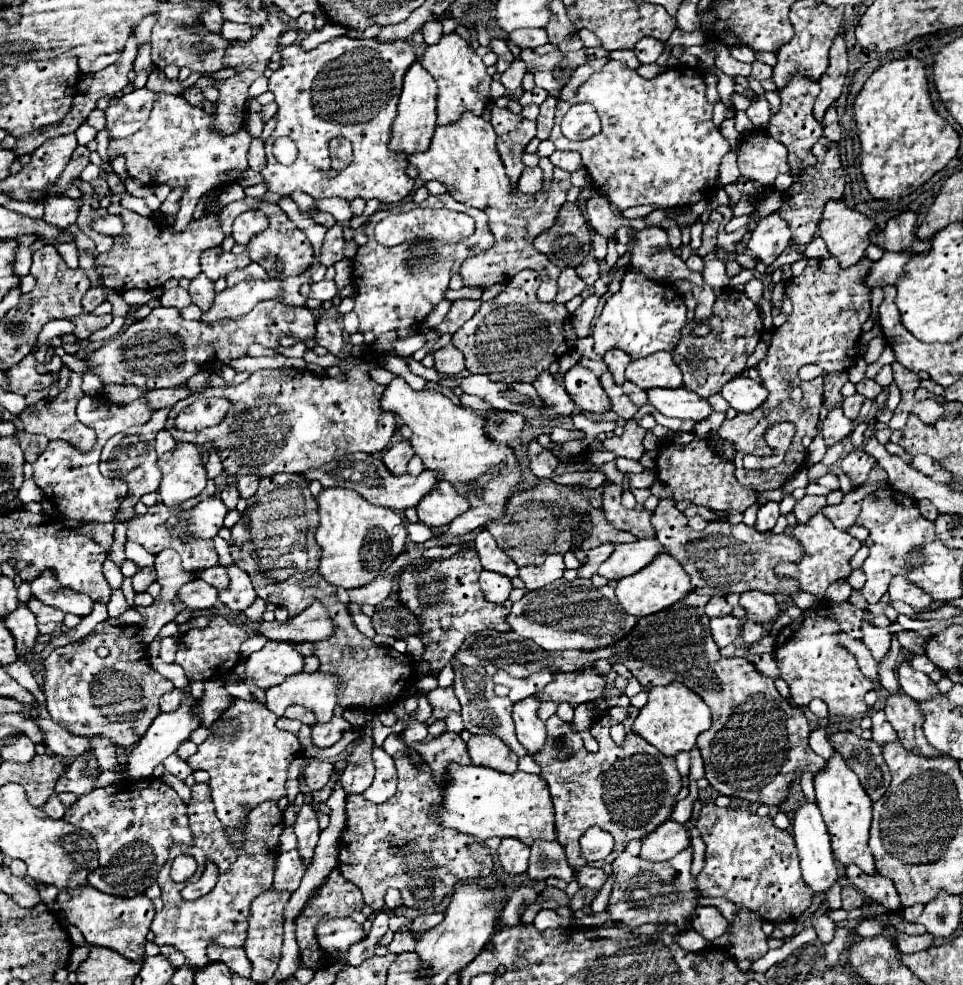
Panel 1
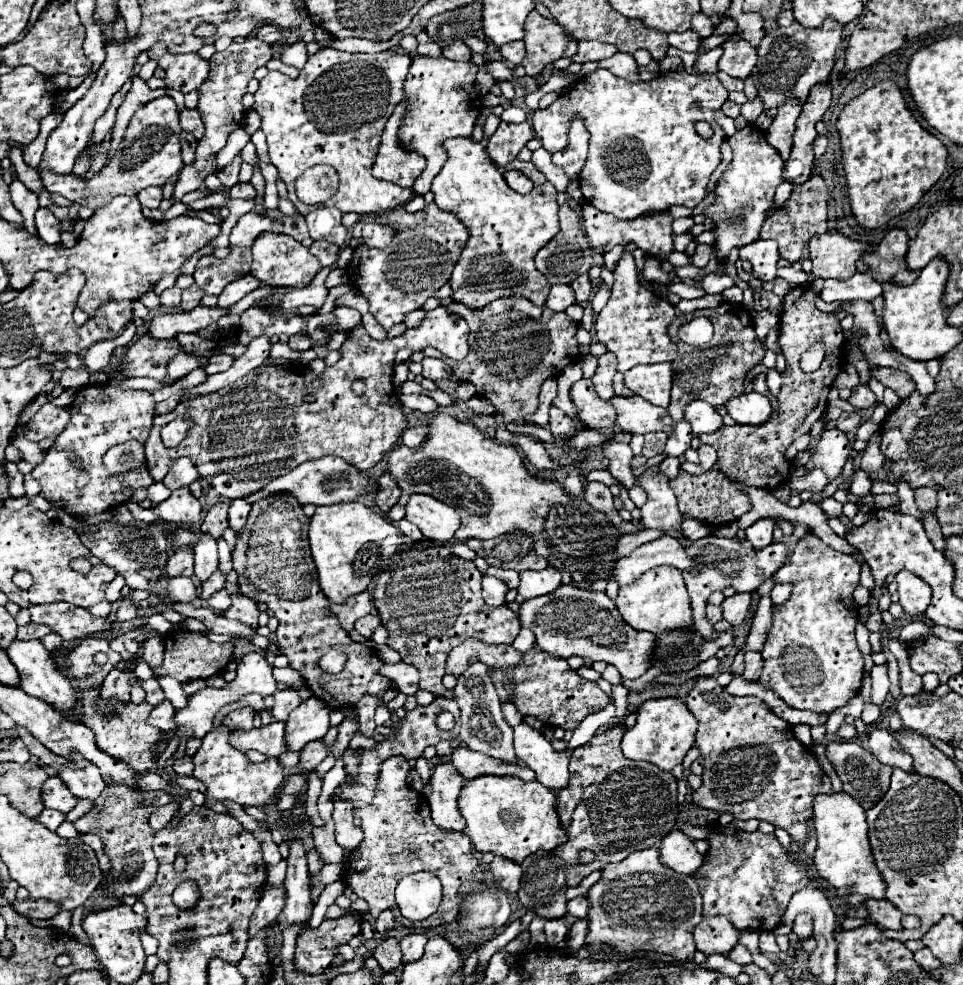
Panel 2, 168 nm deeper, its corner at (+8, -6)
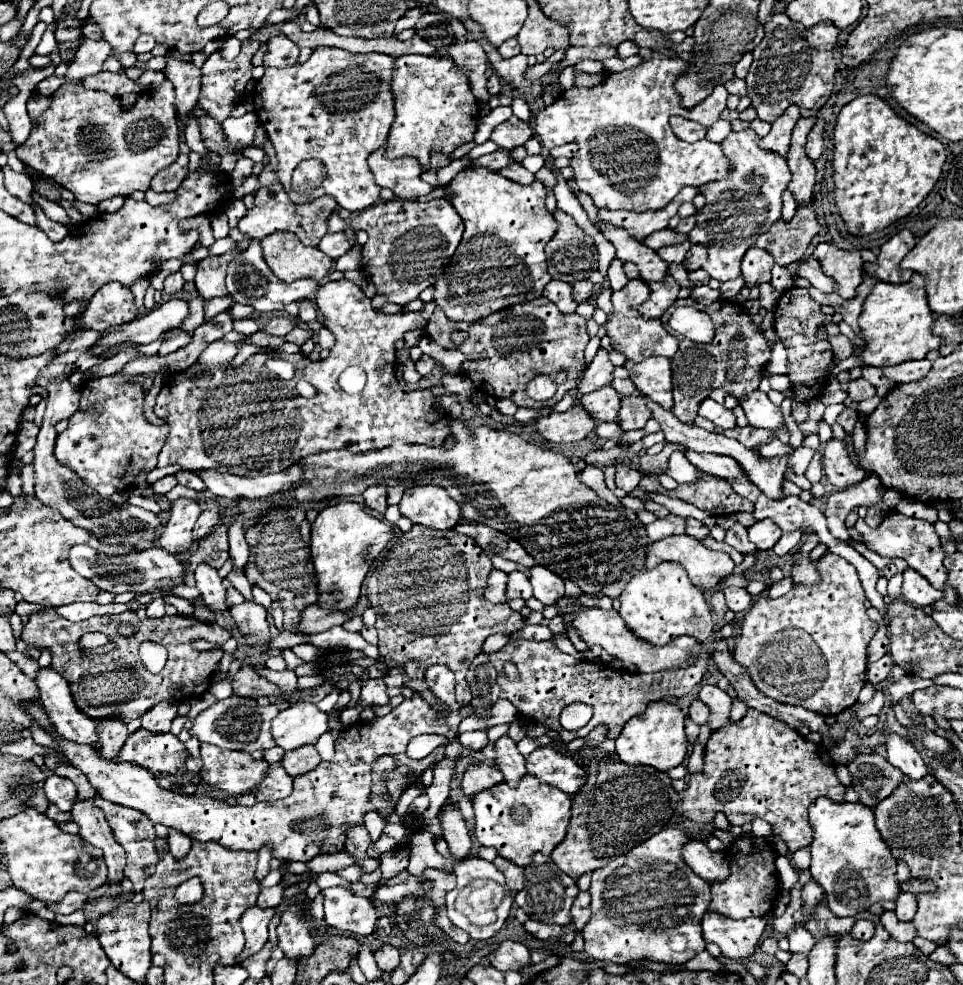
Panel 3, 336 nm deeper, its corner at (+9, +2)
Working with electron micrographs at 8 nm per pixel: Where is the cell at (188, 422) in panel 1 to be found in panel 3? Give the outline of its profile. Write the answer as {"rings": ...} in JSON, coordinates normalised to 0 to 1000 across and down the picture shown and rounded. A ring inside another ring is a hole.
{"rings":[[[128,380],[88,388],[84,416],[72,424],[70,437],[59,443],[57,465],[76,475],[107,506],[136,495],[142,481],[163,473],[163,461],[175,441],[175,432],[155,430],[148,422],[148,394],[128,388]]]}

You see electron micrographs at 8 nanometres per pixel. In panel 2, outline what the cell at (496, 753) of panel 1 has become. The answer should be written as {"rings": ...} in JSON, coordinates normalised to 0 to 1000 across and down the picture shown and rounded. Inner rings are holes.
{"rings":[[[476,757],[469,763],[469,774],[474,782],[484,790],[490,792],[494,788],[511,786],[511,788],[538,788],[542,792],[555,792],[555,784],[550,784],[548,778],[538,776],[525,776],[523,772],[513,772],[501,763],[492,763],[488,759]]]}

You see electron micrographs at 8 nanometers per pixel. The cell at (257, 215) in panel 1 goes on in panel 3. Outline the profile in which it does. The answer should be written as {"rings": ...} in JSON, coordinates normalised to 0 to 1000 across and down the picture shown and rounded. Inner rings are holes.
{"rings":[[[286,183],[279,189],[273,189],[265,197],[265,211],[254,217],[254,221],[248,225],[246,231],[248,231],[248,236],[256,238],[259,242],[267,242],[267,244],[271,244],[273,240],[279,240],[281,236],[304,236],[310,240],[310,244],[317,250],[329,250],[333,246],[333,242],[342,236],[340,223],[346,215],[350,215],[350,205],[346,203],[346,199],[337,197],[321,207],[304,207],[300,203],[294,187],[290,183]]]}

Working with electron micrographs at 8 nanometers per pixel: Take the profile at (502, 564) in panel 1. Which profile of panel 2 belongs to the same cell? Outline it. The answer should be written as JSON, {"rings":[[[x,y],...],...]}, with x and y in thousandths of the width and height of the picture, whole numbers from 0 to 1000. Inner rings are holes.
{"rings":[[[509,575],[503,583],[513,585],[513,587],[519,587],[528,597],[538,597],[538,581],[536,579],[521,579],[521,577]]]}

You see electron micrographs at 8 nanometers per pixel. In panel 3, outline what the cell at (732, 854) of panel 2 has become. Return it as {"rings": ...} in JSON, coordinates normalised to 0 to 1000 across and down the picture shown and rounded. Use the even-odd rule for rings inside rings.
{"rings":[[[767,851],[759,859],[761,867],[755,867],[759,877],[759,889],[753,895],[738,897],[738,926],[757,930],[757,932],[778,932],[778,930],[796,930],[809,914],[809,893],[805,885],[805,863],[794,851]]]}

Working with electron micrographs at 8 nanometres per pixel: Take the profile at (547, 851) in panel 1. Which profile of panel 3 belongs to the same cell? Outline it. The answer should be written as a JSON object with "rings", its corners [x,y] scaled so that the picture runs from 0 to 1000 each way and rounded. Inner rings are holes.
{"rings":[[[558,865],[553,869],[553,877],[549,877],[545,881],[545,902],[541,906],[537,906],[535,916],[539,922],[545,924],[545,928],[551,934],[564,936],[564,938],[580,938],[580,940],[589,940],[593,938],[593,918],[601,908],[601,902],[597,897],[595,891],[591,891],[589,887],[580,885],[580,881],[574,877],[572,871],[564,869],[562,865]]]}

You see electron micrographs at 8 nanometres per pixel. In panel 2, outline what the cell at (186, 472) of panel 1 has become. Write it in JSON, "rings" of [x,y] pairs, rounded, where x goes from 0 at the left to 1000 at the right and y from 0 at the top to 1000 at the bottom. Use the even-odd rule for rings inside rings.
{"rings":[[[195,493],[181,497],[174,508],[170,508],[162,514],[162,518],[164,518],[166,528],[170,528],[174,532],[187,532],[193,536],[197,536],[199,532],[210,528],[210,514],[208,514],[206,506],[201,506],[201,502],[197,499]]]}

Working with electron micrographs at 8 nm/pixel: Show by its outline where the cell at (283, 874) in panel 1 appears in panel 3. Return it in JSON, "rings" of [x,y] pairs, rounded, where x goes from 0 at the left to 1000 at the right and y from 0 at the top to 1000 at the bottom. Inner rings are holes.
{"rings":[[[259,922],[252,930],[250,930],[250,942],[252,942],[252,948],[254,948],[254,962],[250,966],[250,971],[246,971],[244,979],[250,979],[250,975],[267,969],[275,956],[279,954],[279,948],[277,948],[277,940],[281,936],[281,932],[286,930],[286,922]]]}

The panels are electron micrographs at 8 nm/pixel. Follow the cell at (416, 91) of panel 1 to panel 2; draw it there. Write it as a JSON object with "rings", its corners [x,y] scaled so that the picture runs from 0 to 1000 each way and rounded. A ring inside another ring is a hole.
{"rings":[[[417,102],[405,122],[401,124],[397,146],[390,158],[390,164],[386,169],[386,177],[395,183],[409,185],[420,191],[428,191],[430,183],[438,177],[442,171],[442,160],[434,158],[434,154],[422,152],[422,148],[413,140],[415,124],[424,114],[424,102]]]}

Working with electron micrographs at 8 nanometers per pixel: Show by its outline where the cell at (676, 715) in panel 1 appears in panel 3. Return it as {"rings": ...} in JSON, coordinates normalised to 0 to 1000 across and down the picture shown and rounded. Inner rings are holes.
{"rings":[[[676,713],[672,721],[666,727],[655,729],[643,749],[639,751],[641,755],[641,770],[649,776],[666,776],[666,778],[678,778],[686,784],[701,780],[709,774],[713,765],[713,747],[709,741],[711,735],[711,725],[703,719],[699,713]]]}

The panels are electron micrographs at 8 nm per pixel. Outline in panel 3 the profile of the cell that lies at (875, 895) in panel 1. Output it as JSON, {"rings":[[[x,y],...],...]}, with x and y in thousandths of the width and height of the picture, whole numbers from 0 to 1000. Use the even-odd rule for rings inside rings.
{"rings":[[[919,926],[917,930],[915,930],[915,938],[919,940],[919,944],[927,950],[927,954],[931,954],[931,956],[946,956],[948,952],[950,952],[950,942],[948,942],[948,938],[940,938],[940,936],[934,936],[931,934],[931,930],[929,930],[929,926]]]}

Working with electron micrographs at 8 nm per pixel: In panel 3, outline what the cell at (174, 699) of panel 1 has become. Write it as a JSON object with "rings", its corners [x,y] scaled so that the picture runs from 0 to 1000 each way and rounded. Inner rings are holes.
{"rings":[[[165,713],[161,719],[153,721],[146,727],[146,739],[155,741],[159,745],[175,743],[182,727],[184,727],[184,715],[182,713]]]}

